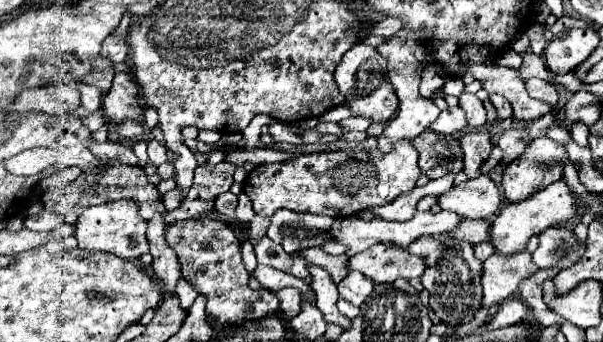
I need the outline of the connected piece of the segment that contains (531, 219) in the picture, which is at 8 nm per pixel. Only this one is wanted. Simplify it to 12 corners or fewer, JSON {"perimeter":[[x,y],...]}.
{"perimeter":[[566,181],[508,203],[492,223],[500,255],[578,211]]}

